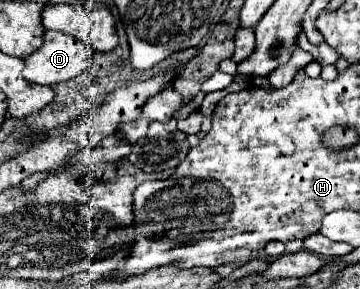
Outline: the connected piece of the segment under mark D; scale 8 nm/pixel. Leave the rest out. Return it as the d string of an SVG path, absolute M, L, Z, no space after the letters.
M45 32L43 46L25 58L23 76L41 86L71 80L89 68L93 50L65 32Z

